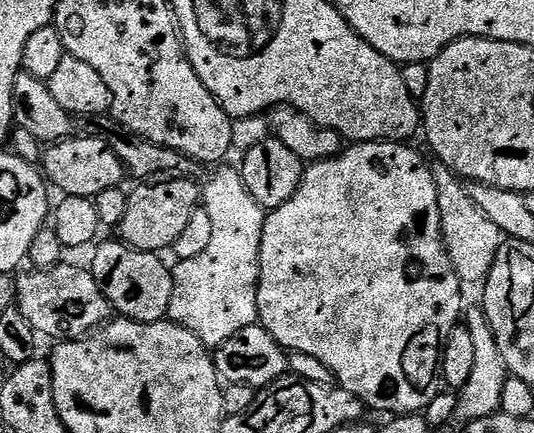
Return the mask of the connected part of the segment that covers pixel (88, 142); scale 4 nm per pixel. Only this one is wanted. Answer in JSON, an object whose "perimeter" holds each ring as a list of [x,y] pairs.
{"perimeter":[[[72,136],[62,142],[50,143],[44,150],[47,151],[43,154],[42,173],[54,189],[56,186],[60,190],[60,195],[93,200],[109,188],[124,185],[123,164],[104,137]]]}

